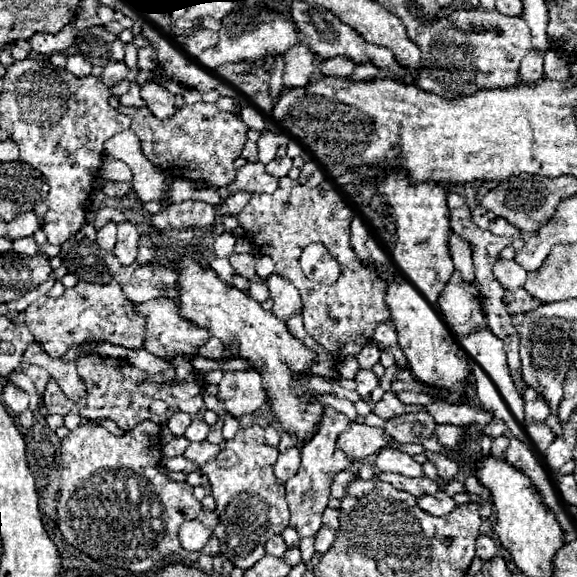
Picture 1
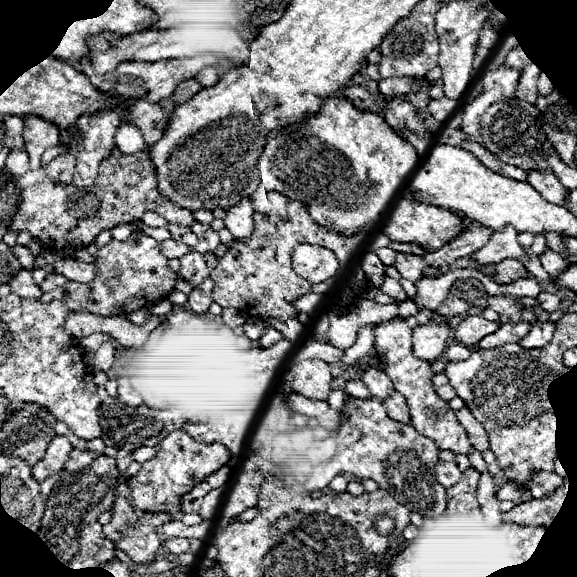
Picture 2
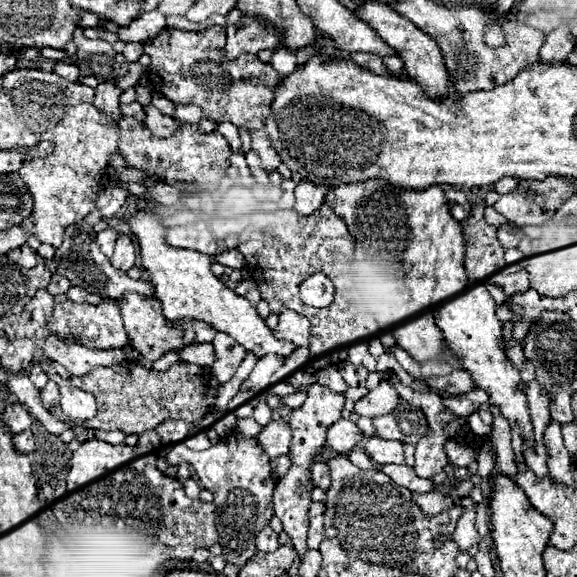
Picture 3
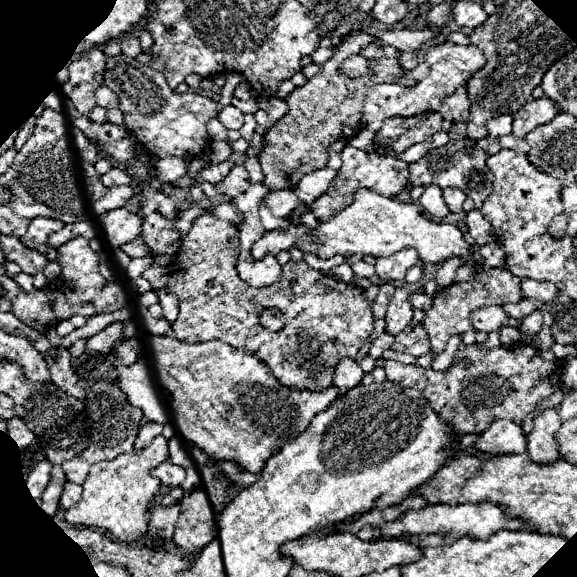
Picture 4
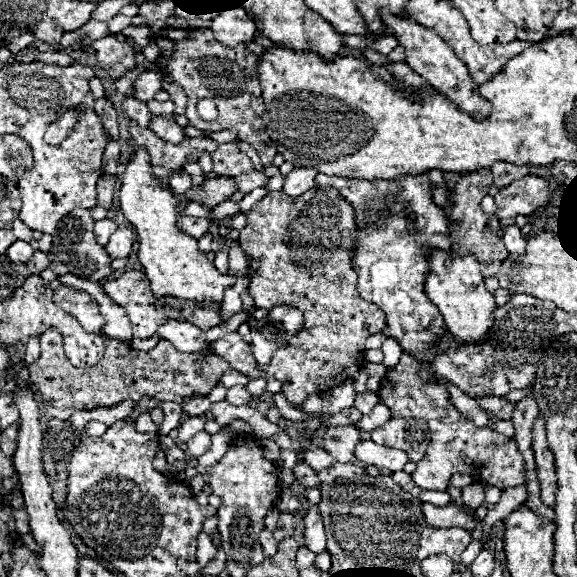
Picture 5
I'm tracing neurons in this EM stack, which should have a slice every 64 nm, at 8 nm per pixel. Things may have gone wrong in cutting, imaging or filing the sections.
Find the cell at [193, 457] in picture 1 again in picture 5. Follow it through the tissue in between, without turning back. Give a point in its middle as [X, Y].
[201, 443]

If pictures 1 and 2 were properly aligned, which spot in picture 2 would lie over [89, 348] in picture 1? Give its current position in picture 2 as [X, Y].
[201, 494]

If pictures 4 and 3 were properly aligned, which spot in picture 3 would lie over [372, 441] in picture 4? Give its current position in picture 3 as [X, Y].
[331, 125]

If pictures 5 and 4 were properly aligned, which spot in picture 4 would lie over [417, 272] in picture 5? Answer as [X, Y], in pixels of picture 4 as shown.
[193, 397]

